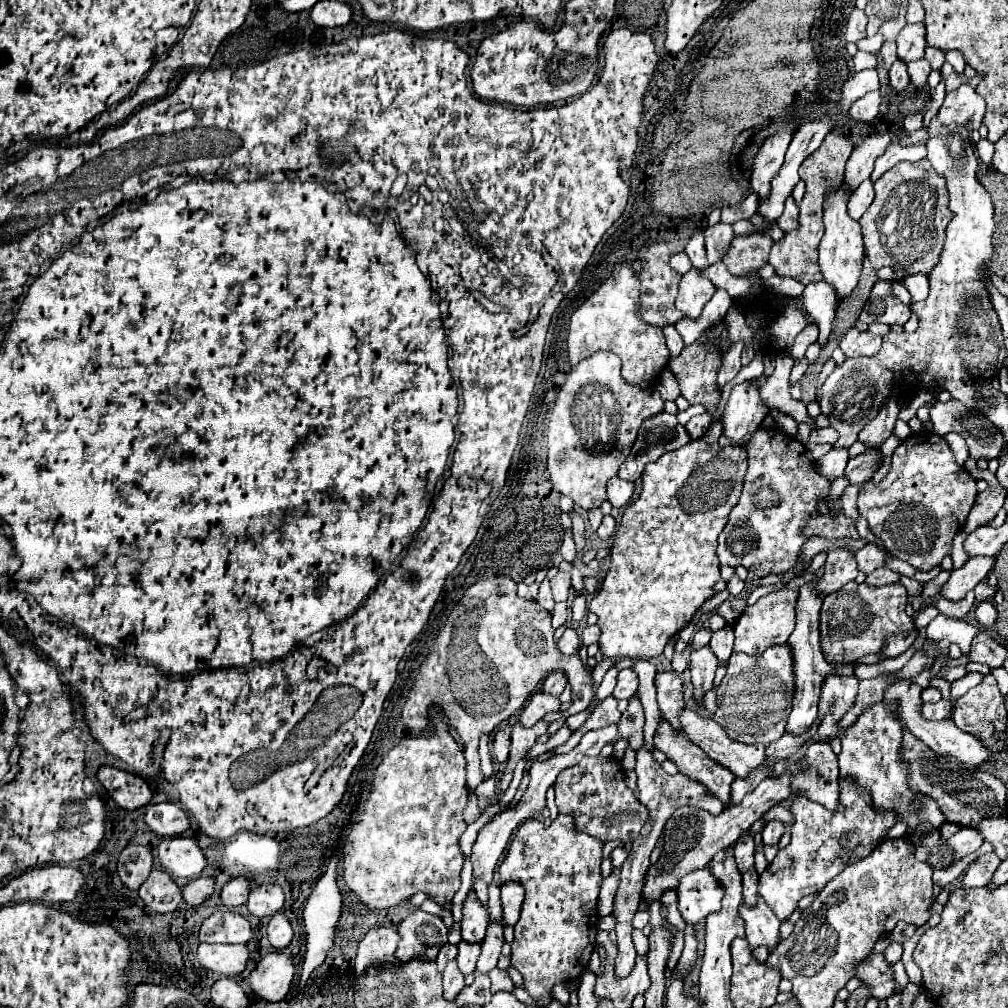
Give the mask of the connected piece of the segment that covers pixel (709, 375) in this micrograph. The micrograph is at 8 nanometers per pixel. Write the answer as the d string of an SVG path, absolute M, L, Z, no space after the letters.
M701 340L683 348L683 352L667 364L667 368L679 380L681 394L687 398L687 402L703 404L709 412L717 408L721 398L719 390L715 388L719 366L721 354L717 354L717 350L705 350Z

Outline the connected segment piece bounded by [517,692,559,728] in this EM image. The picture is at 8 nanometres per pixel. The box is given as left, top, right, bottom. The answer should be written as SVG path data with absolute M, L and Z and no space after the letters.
M535 692L533 696L529 696L523 710L517 714L517 722L523 724L525 728L531 728L535 722L541 720L543 714L555 710L559 710L559 698L545 692Z

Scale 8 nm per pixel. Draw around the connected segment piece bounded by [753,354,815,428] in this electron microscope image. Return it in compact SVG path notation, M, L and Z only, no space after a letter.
M781 354L777 358L777 370L771 376L759 376L753 380L761 394L761 402L769 406L769 410L779 410L783 414L789 414L797 422L807 422L811 428L815 428L813 418L807 416L805 404L801 400L793 400L787 392L789 388L789 372L793 368L793 358L787 354Z

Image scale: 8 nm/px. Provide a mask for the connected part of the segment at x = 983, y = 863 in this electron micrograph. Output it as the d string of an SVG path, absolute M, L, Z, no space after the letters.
M989 852L989 854L983 854L979 856L977 860L973 860L969 864L969 870L963 878L963 884L967 888L979 888L979 886L987 886L989 878L993 876L993 872L997 870L997 866L1001 864L1001 860L997 858L995 852Z

